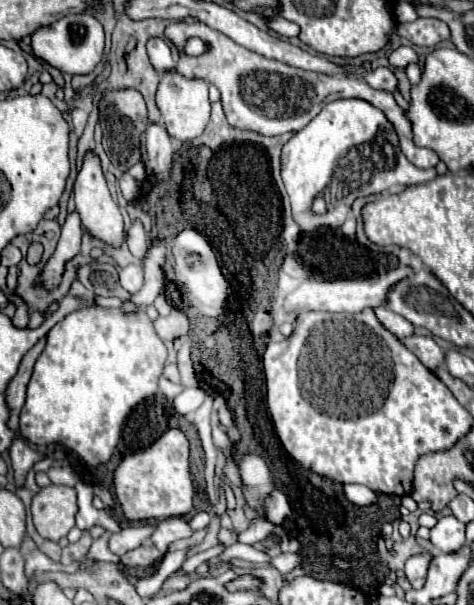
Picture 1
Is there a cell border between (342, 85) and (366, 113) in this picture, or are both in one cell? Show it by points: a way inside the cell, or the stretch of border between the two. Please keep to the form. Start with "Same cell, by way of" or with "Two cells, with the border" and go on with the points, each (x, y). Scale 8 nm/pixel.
Two cells, with the border (316, 116), (326, 104), (334, 100), (361, 98), (362, 100), (367, 100), (386, 114), (391, 125), (394, 125), (398, 138)

